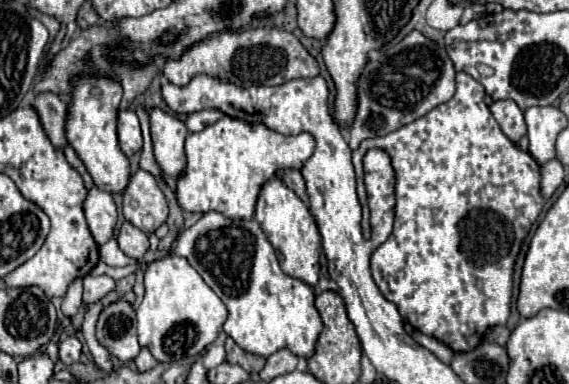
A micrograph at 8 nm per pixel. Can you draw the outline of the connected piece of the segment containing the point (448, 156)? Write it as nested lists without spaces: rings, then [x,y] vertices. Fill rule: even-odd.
[[[457,72],[455,96],[433,108],[427,116],[379,138],[361,142],[353,152],[357,194],[363,206],[363,236],[369,240],[369,212],[363,182],[363,156],[369,148],[385,150],[397,178],[395,226],[391,236],[373,250],[371,272],[381,294],[393,302],[405,322],[425,336],[445,342],[453,352],[473,350],[483,334],[509,318],[513,294],[513,264],[529,226],[539,218],[545,200],[539,194],[539,164],[529,152],[513,144],[495,122],[485,104],[485,90],[467,72]],[[475,282],[481,282],[481,288]]]

